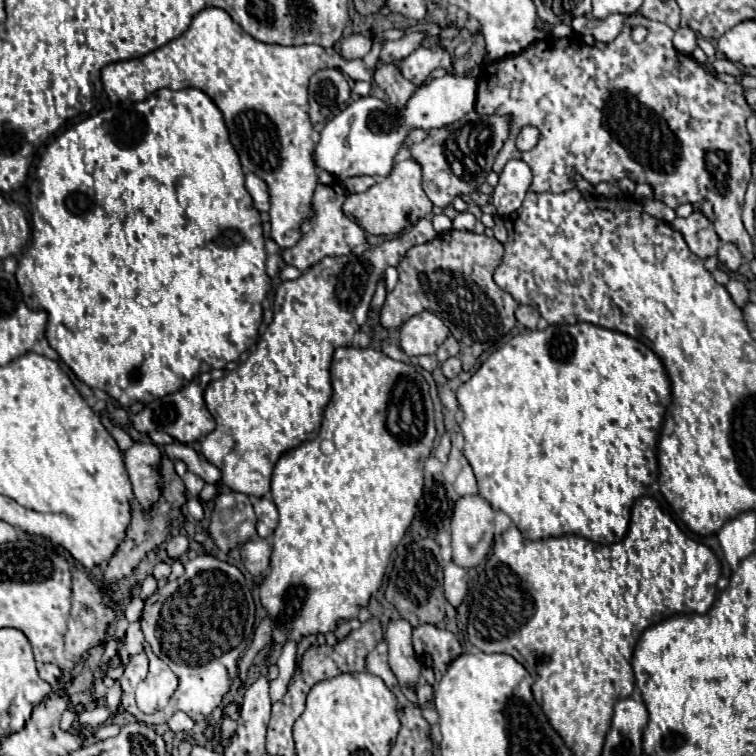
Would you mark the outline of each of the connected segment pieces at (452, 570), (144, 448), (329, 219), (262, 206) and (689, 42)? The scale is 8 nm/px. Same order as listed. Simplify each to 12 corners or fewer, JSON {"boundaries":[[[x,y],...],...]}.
{"boundaries":[[[454,562],[444,566],[444,592],[456,608],[468,592],[466,570]],[[158,446],[124,452],[134,496],[144,510],[160,496]],[[326,170],[314,192],[316,218],[282,252],[302,272],[346,256],[366,232],[344,216],[344,186]],[[250,172],[246,188],[254,206],[268,212],[270,198],[266,182]],[[690,28],[676,30],[678,50],[692,54],[696,48],[696,34]]]}

